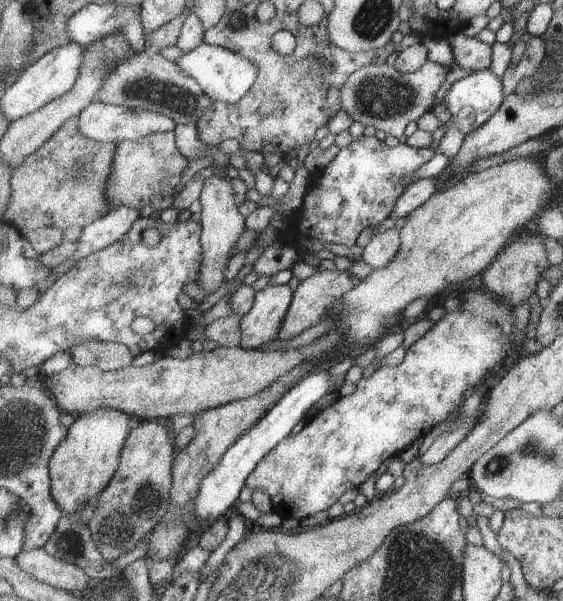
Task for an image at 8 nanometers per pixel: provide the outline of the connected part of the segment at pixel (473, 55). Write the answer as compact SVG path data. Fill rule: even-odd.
M463 30L451 35L449 41L454 51L454 60L460 68L471 70L472 73L489 70L493 52L491 44L475 37L470 38L467 34L463 34Z

